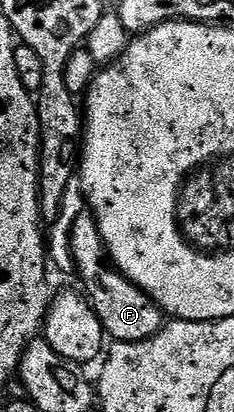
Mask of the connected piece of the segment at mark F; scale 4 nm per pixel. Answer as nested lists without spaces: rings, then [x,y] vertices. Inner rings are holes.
[[[82,210],[69,228],[69,252],[77,263],[77,272],[85,283],[84,295],[92,304],[95,314],[102,323],[102,329],[110,341],[118,344],[143,342],[164,328],[167,320],[161,307],[146,294],[142,288],[135,286],[124,273],[114,267],[105,251],[103,238],[97,235],[97,222],[92,212]]]

